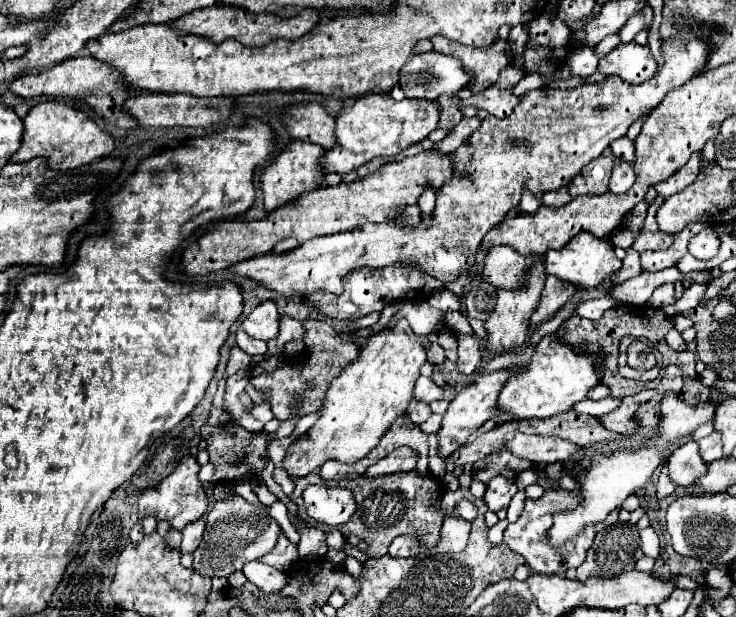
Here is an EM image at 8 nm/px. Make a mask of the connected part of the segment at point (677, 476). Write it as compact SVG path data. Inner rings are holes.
M686 441L668 457L668 475L676 485L688 487L706 473L706 463L698 453L698 443Z

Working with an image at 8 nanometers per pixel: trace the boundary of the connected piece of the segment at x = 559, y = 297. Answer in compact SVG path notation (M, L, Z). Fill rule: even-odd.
M552 275L546 277L546 285L544 285L544 291L542 291L542 297L540 297L540 305L538 309L534 311L534 315L530 317L530 323L532 325L540 325L548 319L554 317L554 313L578 291L578 287L574 287L572 283L566 283L566 281L560 281L560 279L554 279Z

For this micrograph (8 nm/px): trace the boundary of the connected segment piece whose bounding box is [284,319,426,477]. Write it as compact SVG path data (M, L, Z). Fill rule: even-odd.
M400 319L394 327L374 333L364 343L358 359L348 363L342 373L330 383L320 419L310 427L308 441L290 445L284 457L284 469L290 477L304 477L328 459L356 463L378 445L390 423L406 413L412 401L412 389L420 377L420 367L426 363L424 341Z

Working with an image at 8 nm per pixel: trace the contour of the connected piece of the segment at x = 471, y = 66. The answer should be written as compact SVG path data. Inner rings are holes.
M432 37L434 51L444 55L454 55L462 61L462 65L474 75L474 83L468 87L472 93L486 89L488 85L496 83L502 69L506 69L514 56L509 45L505 49L490 47L466 47L462 43L454 43L446 37Z

